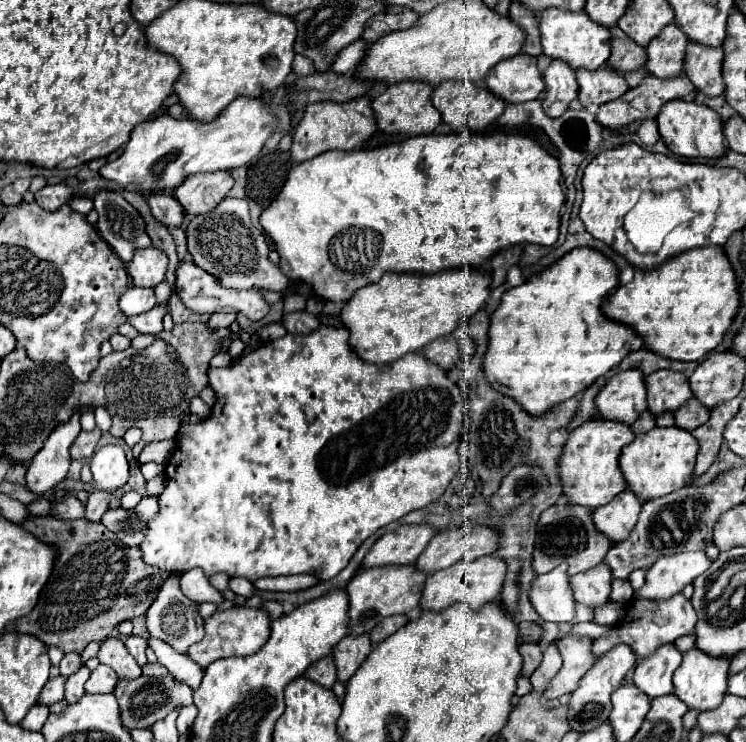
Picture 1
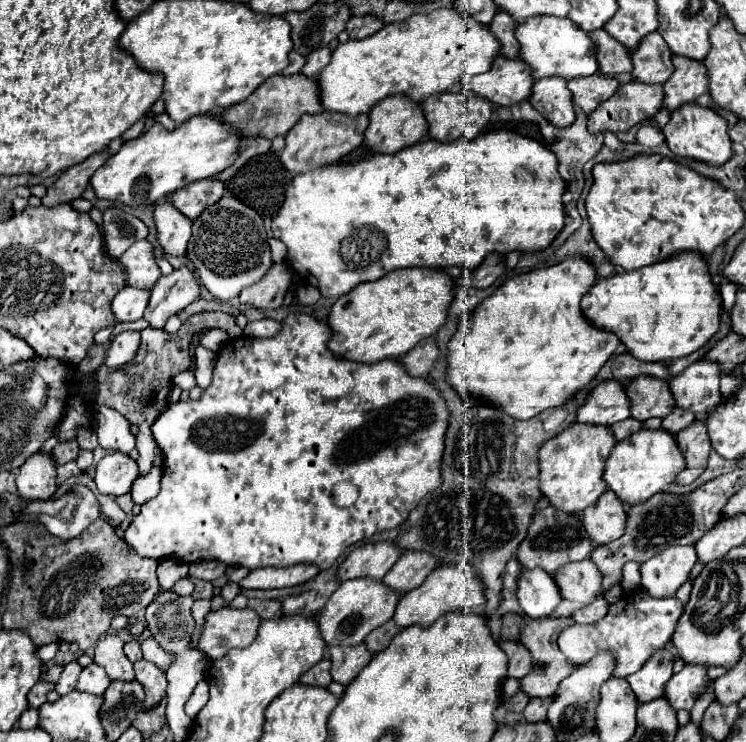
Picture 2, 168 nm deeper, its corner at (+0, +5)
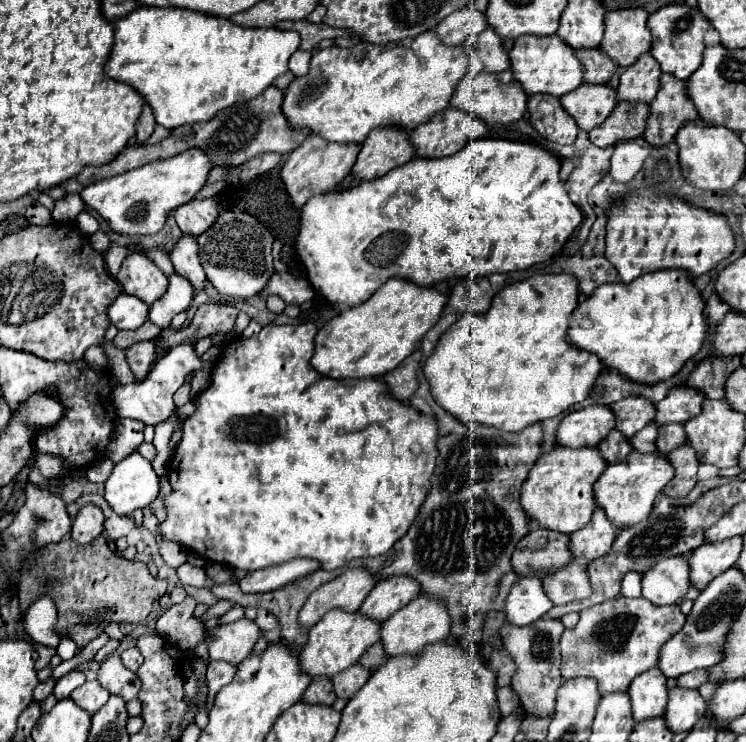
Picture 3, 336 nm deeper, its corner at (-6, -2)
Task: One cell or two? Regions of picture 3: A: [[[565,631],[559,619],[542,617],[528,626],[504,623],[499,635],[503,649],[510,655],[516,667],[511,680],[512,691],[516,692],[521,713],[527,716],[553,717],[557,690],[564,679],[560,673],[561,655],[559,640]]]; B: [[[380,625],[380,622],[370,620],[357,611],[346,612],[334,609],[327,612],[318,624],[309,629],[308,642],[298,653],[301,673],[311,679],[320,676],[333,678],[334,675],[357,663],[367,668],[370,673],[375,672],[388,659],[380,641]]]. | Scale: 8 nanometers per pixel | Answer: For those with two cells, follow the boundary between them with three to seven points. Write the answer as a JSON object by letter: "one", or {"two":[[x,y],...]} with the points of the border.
{"A":"one","B":{"two":[[379,641],[372,644],[357,659],[358,662]]}}

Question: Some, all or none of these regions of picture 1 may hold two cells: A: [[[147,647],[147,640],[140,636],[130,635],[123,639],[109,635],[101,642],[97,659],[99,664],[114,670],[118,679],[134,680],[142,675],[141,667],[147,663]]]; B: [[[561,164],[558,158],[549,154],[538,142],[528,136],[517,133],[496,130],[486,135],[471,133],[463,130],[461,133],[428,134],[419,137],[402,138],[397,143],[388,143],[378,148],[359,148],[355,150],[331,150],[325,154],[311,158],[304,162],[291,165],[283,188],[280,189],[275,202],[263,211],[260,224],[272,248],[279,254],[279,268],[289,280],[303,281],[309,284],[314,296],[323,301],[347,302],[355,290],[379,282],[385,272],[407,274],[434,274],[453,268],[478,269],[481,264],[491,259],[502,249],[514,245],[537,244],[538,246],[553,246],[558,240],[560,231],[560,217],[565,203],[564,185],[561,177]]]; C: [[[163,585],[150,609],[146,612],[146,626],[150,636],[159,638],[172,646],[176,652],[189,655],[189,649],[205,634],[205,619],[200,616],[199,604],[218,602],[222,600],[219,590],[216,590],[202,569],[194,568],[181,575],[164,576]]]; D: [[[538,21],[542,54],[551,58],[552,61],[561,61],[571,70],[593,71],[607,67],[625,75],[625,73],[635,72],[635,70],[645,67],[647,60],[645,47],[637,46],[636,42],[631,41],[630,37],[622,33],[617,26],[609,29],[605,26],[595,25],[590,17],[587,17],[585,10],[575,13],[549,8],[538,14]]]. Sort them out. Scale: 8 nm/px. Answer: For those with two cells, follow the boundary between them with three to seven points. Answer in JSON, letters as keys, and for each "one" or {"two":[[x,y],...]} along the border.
{"A":{"two":[[124,639],[125,648],[140,667]]},"B":"one","C":{"two":[[179,575],[178,584],[181,591],[191,601],[198,604]]},"D":{"two":[[610,29],[610,53],[605,61],[605,66]]}}

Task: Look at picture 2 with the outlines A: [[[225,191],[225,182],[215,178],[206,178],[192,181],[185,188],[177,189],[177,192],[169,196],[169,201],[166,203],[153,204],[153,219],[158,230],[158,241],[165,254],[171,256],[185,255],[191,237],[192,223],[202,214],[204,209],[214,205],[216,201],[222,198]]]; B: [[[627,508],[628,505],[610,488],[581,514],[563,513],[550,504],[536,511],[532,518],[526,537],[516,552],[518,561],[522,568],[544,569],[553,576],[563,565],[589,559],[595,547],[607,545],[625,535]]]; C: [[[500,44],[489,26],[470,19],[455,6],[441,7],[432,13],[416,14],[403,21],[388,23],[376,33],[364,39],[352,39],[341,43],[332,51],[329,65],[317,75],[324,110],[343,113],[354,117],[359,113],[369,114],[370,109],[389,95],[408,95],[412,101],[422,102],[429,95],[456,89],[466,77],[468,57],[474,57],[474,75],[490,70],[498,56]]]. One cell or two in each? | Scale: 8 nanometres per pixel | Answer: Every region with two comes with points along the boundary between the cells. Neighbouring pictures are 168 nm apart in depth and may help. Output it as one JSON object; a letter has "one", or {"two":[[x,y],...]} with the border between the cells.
{"A":{"two":[[169,199],[170,203],[178,211],[193,221]]},"B":{"two":[[581,514],[582,526],[595,546]]},"C":"one"}

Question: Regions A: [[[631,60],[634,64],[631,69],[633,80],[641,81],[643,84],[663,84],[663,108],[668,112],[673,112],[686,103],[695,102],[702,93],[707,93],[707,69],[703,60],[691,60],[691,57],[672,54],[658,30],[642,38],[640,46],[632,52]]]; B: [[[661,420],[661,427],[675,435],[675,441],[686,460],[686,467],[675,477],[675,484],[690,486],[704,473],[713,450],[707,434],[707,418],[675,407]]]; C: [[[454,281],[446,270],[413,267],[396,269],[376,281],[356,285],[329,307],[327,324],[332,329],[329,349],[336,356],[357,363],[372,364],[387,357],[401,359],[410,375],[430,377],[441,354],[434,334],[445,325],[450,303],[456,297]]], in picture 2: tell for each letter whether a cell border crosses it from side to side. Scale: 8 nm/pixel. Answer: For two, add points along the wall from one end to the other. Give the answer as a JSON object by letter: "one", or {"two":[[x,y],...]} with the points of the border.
{"A":{"two":[[673,54],[671,61],[674,70],[662,83]]},"B":{"two":[[698,417],[686,426],[675,436]]},"C":{"two":[[433,336],[422,338],[401,358]]}}

